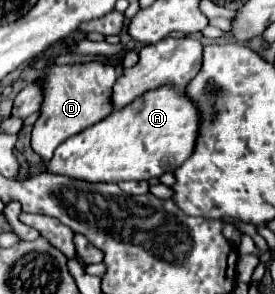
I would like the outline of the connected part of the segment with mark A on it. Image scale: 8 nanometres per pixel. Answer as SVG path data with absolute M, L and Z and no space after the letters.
M157 88L143 100L129 104L129 108L115 110L105 120L65 140L45 164L45 172L91 184L159 178L163 172L179 168L191 156L197 124L197 108L185 100L183 90Z

